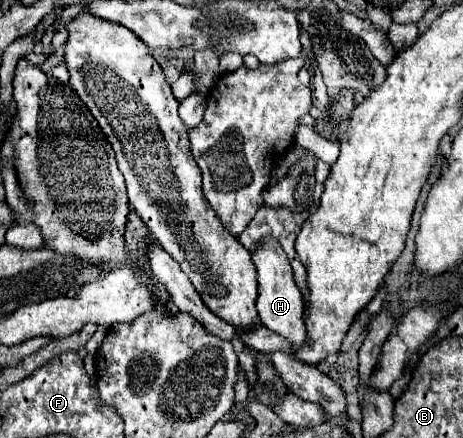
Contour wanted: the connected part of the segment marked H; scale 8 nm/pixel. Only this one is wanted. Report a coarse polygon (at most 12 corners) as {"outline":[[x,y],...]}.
{"outline":[[265,238],[257,268],[261,324],[305,342],[303,296],[281,244]]}

